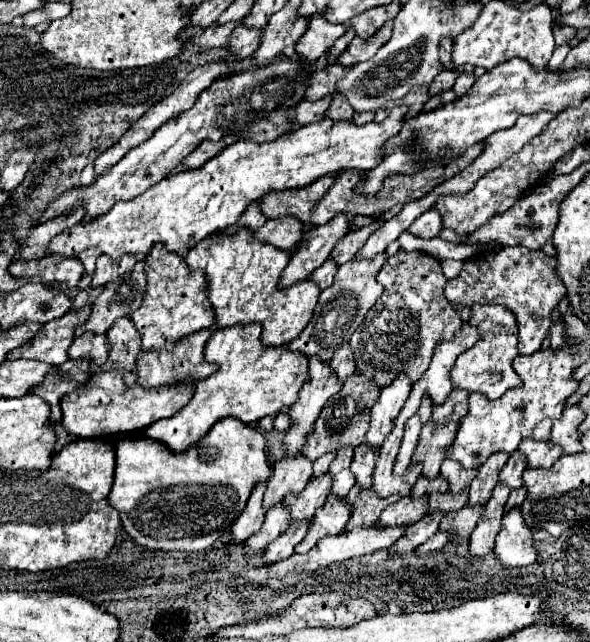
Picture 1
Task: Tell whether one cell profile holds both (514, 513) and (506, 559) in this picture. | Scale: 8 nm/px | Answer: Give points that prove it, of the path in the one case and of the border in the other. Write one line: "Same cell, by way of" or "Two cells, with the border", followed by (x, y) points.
Same cell, by way of (512, 536)

